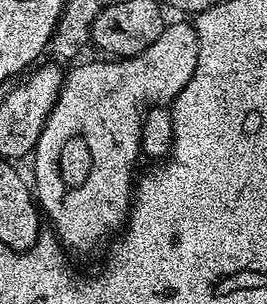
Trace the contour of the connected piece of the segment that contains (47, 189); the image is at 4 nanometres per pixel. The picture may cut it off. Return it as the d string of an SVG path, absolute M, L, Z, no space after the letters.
M168 22L161 37L157 37L145 53L137 53L132 59L112 58L103 61L107 63L83 63L64 74L59 96L33 152L33 195L38 210L45 216L46 222L48 219L55 226L54 234L68 252L91 251L102 239L110 240L116 233L122 232L131 213L133 180L137 175L135 162L141 159L142 121L151 107L174 103L181 89L189 85L189 77L193 77L193 69L197 69L198 52L199 38L194 26L190 22Z

